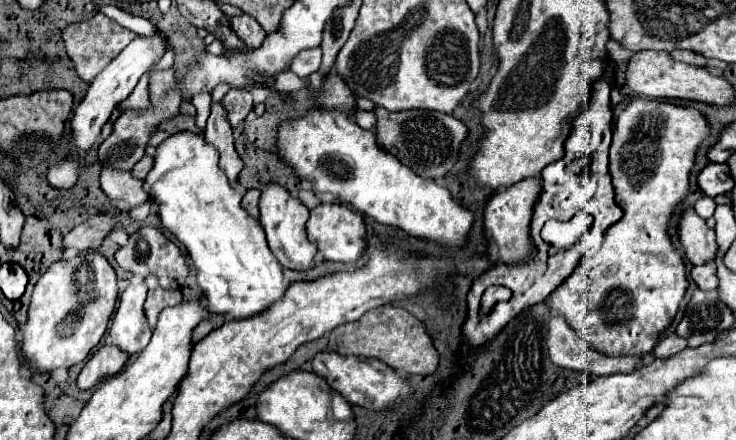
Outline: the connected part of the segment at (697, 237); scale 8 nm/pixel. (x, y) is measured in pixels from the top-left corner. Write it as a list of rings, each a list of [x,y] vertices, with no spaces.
[[[693,209],[683,211],[683,215],[679,219],[677,235],[679,235],[679,241],[691,263],[703,265],[717,257],[715,231],[709,229],[705,219],[697,217],[697,213]]]

